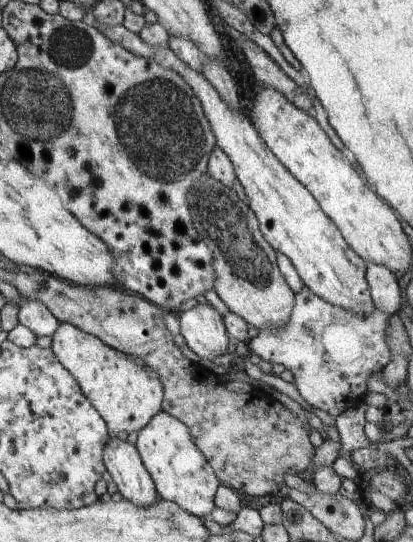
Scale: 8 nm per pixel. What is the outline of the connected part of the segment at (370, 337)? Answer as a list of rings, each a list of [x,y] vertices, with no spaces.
[[[307,285],[296,292],[295,304],[287,324],[279,330],[267,332],[259,330],[253,332],[247,345],[249,351],[267,362],[283,364],[287,370],[291,370],[295,376],[294,384],[303,400],[313,408],[317,408],[336,417],[347,408],[355,406],[349,402],[363,403],[368,394],[367,380],[373,376],[373,372],[382,370],[389,364],[391,350],[387,342],[387,326],[389,326],[391,315],[385,314],[383,310],[375,308],[368,316],[357,316],[345,308],[333,306],[325,302],[321,296],[317,296]]]

